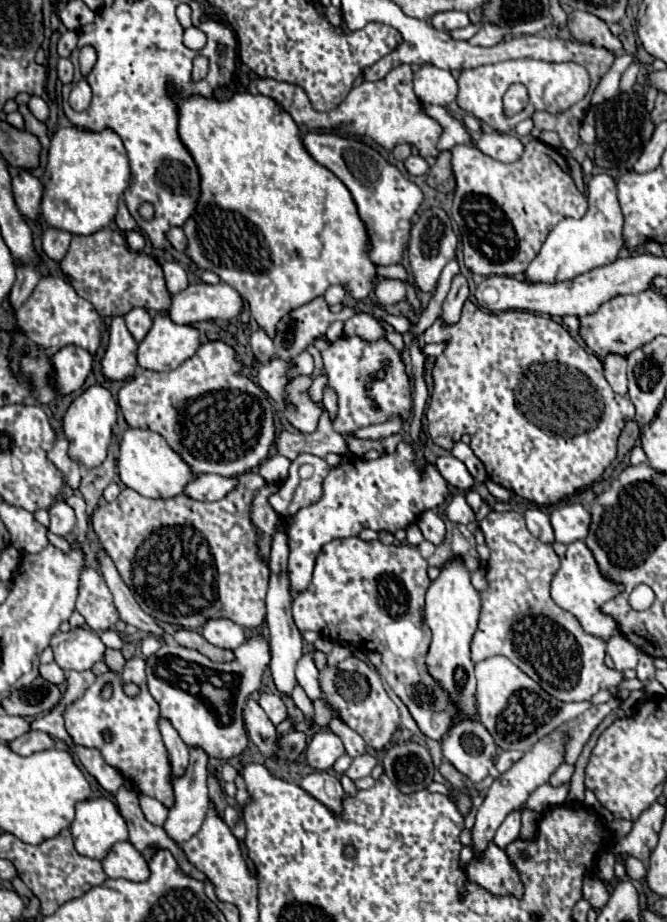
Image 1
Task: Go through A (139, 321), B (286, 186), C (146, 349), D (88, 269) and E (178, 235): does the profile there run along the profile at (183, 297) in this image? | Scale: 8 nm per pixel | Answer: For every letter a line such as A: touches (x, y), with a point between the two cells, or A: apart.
A: apart
B: touches (236, 290)
C: touches (176, 322)
D: touches (170, 303)
E: apart

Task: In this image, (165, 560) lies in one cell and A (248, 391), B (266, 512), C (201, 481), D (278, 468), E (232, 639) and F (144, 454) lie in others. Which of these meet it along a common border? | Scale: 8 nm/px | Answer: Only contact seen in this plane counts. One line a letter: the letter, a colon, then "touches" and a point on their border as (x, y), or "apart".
A: touches (246, 472)
B: touches (255, 524)
C: touches (214, 500)
D: touches (261, 476)
E: touches (223, 618)
F: touches (151, 497)

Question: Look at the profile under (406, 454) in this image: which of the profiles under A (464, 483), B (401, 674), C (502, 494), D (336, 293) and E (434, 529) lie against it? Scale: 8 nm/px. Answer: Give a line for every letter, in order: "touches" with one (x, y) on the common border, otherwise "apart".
A: touches (442, 476)
B: touches (329, 542)
C: apart
D: apart
E: touches (423, 512)

